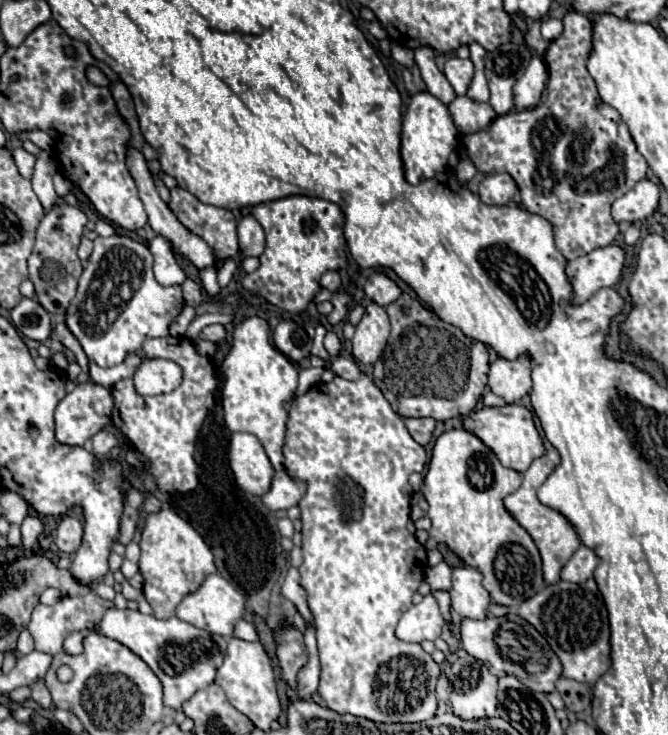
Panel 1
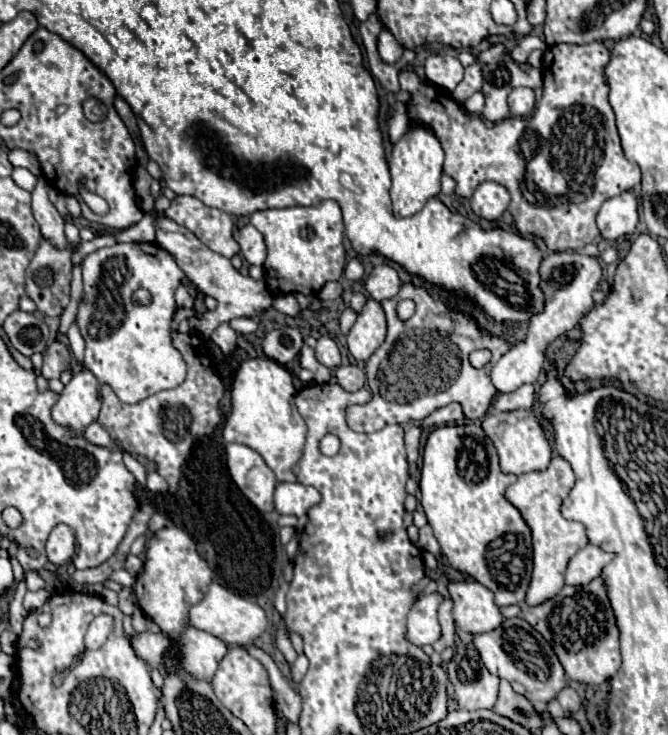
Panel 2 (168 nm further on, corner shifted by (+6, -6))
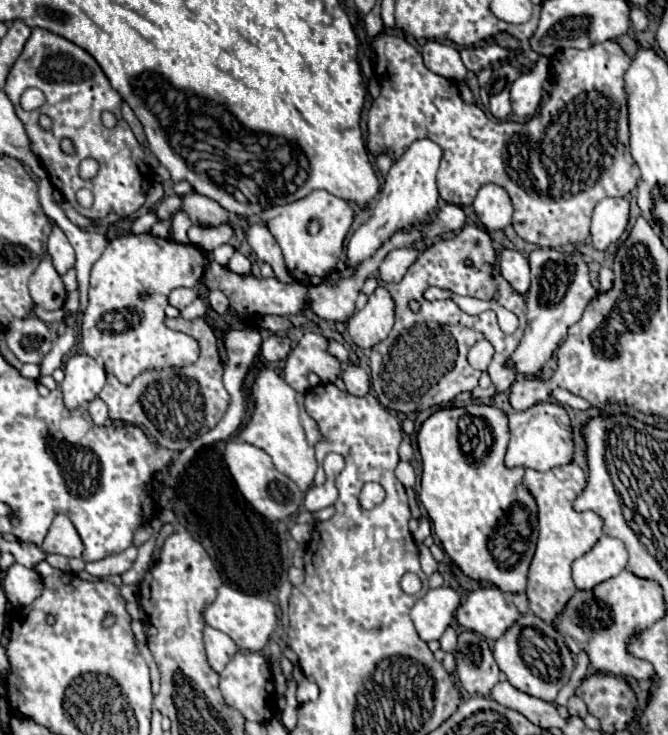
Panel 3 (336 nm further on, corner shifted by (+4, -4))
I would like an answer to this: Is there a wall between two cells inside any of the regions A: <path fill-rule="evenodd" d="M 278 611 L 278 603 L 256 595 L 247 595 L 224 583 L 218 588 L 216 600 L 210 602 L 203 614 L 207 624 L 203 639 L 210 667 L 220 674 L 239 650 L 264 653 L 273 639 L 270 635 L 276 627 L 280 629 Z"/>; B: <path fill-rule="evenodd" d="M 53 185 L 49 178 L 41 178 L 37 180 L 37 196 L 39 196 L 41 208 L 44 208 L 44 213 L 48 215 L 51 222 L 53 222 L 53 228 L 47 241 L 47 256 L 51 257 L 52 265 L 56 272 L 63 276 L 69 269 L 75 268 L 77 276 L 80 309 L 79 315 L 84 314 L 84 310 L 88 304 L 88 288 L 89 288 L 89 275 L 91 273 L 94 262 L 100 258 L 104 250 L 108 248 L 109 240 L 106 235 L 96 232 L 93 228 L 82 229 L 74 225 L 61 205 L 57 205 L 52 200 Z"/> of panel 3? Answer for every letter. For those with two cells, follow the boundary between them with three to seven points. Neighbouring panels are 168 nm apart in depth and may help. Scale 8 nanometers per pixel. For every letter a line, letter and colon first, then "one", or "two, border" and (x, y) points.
A: two, border (207, 626), (213, 626), (223, 631), (239, 649)
B: two, border (53, 224), (61, 230), (73, 249), (75, 267)

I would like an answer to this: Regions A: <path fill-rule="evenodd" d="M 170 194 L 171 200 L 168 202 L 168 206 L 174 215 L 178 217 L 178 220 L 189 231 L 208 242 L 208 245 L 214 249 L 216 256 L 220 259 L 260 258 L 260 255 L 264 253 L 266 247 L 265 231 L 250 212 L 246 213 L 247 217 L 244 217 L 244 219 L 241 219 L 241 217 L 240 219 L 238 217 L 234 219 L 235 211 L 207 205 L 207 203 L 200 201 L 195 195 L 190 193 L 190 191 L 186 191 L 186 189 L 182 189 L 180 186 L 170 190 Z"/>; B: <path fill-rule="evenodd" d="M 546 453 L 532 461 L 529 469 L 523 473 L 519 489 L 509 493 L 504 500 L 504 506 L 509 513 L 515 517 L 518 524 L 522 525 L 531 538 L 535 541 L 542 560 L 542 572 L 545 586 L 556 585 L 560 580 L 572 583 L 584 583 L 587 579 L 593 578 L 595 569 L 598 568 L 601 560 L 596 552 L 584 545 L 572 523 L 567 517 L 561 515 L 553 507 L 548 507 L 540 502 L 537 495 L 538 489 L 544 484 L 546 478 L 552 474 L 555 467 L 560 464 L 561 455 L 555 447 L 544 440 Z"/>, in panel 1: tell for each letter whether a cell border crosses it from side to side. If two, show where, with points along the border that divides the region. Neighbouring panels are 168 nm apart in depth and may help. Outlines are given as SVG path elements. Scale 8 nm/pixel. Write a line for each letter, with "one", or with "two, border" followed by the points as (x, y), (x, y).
A: two, border (238, 219), (236, 222), (236, 235), (240, 256)
B: two, border (583, 544), (561, 568), (561, 579)

